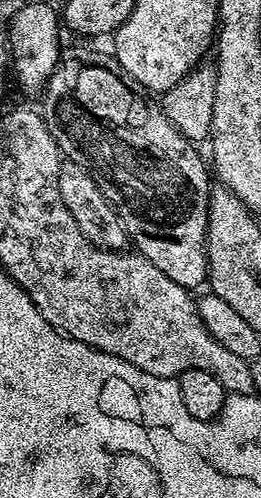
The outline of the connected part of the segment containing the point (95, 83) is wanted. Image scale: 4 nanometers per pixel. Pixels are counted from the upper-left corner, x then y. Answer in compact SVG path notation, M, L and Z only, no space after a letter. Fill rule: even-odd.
M75 49L69 50L68 53L66 50L60 56L55 74L47 80L47 84L41 93L41 96L43 96L41 112L47 124L47 129L59 145L60 154L64 158L70 159L74 164L81 166L82 169L86 169L91 174L92 179L101 187L101 191L105 194L107 200L119 210L119 219L127 229L130 244L139 254L145 259L149 259L149 263L153 263L153 267L165 271L165 275L169 275L169 279L173 279L173 283L185 287L188 291L195 291L199 284L204 284L207 281L207 204L211 201L213 182L207 178L207 169L203 166L198 151L195 150L198 148L186 137L182 137L177 131L177 127L173 127L171 120L163 114L162 104L148 96L132 77L126 76L122 69L116 67L108 54L107 57L103 53L94 53L91 49L83 49L80 53Z

